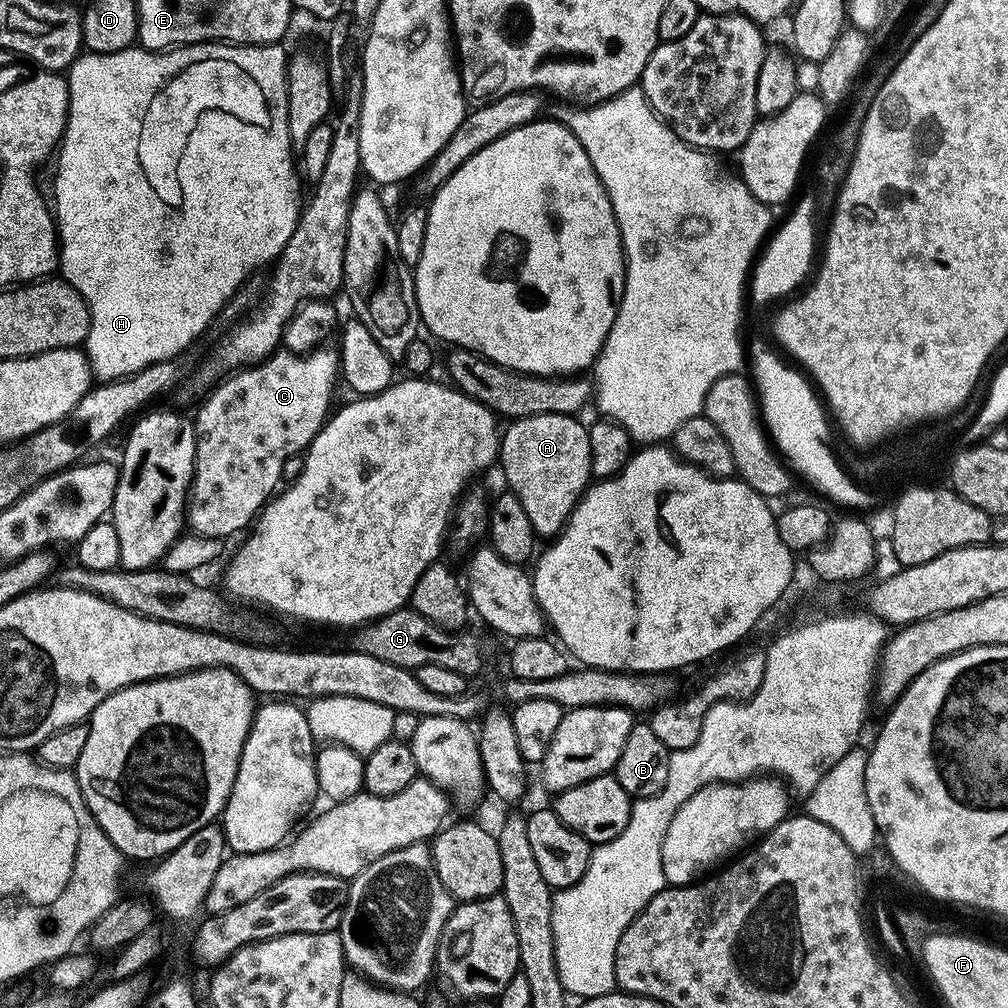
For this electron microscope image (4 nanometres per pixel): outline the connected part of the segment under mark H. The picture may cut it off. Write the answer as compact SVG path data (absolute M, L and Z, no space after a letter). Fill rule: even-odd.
M205 42L202 44L186 44L179 48L169 48L163 52L149 52L148 49L133 46L121 52L89 52L85 51L78 59L66 69L66 79L68 82L68 121L64 126L64 137L58 145L55 153L56 173L52 176L52 196L50 192L50 204L54 209L54 223L58 237L58 272L63 279L67 280L78 294L88 303L88 309L92 315L92 325L88 331L86 341L86 355L88 362L92 366L92 375L97 381L109 382L112 380L122 380L133 376L136 372L141 372L151 364L169 360L175 356L187 353L188 347L203 334L208 328L208 323L215 316L219 317L223 313L225 304L236 295L237 291L244 287L246 281L253 275L255 268L260 268L263 264L271 265L279 257L280 252L286 246L290 234L296 229L296 221L302 211L301 205L296 205L296 199L300 196L300 184L298 179L298 164L292 160L294 145L288 133L288 114L286 104L276 95L283 93L286 88L286 59L284 52L280 49L279 43L275 44L229 44L227 42Z

